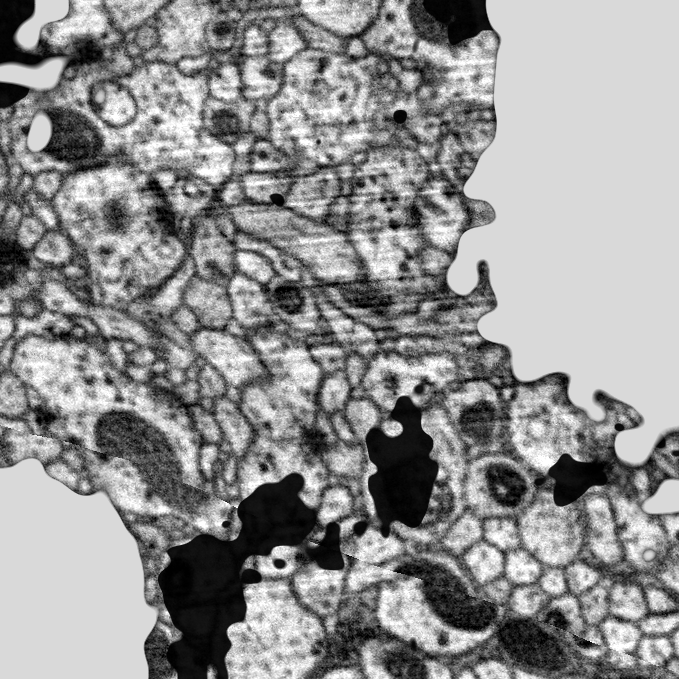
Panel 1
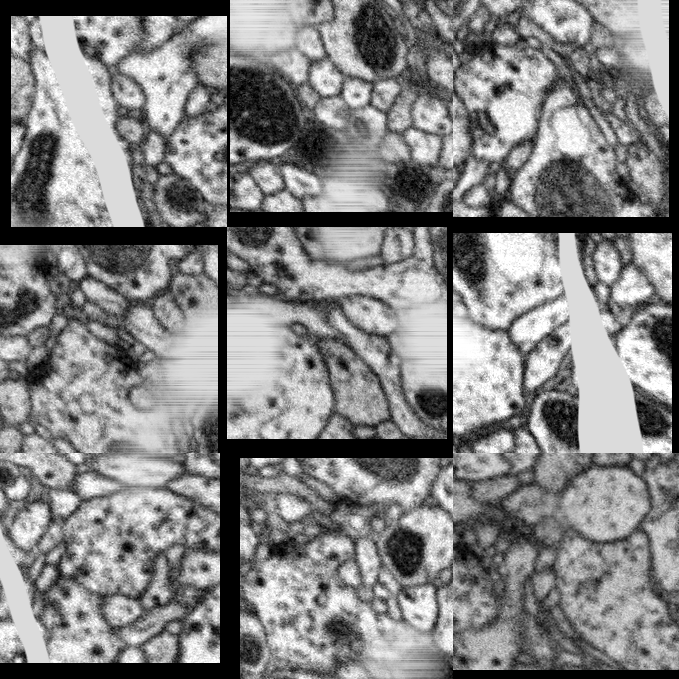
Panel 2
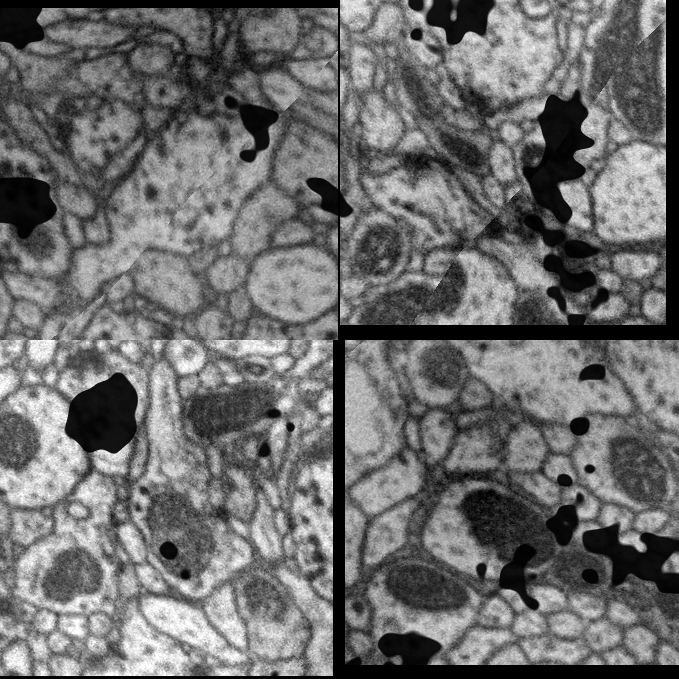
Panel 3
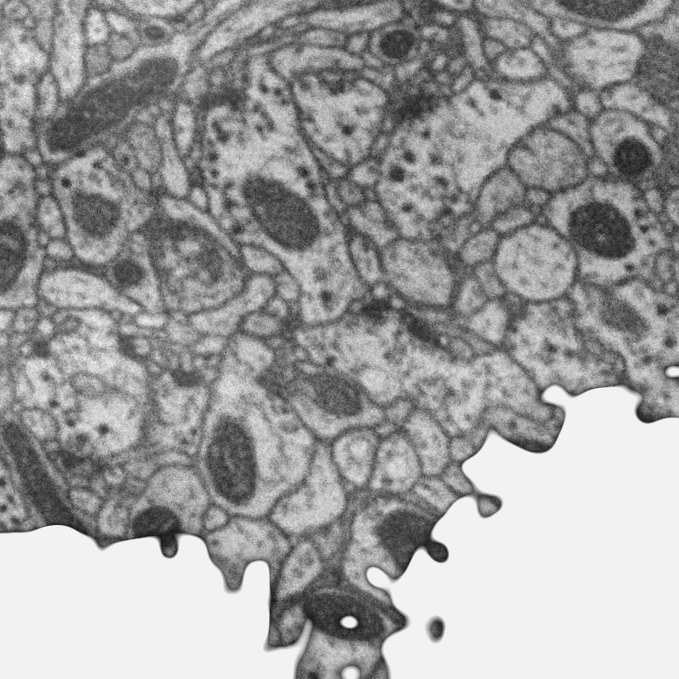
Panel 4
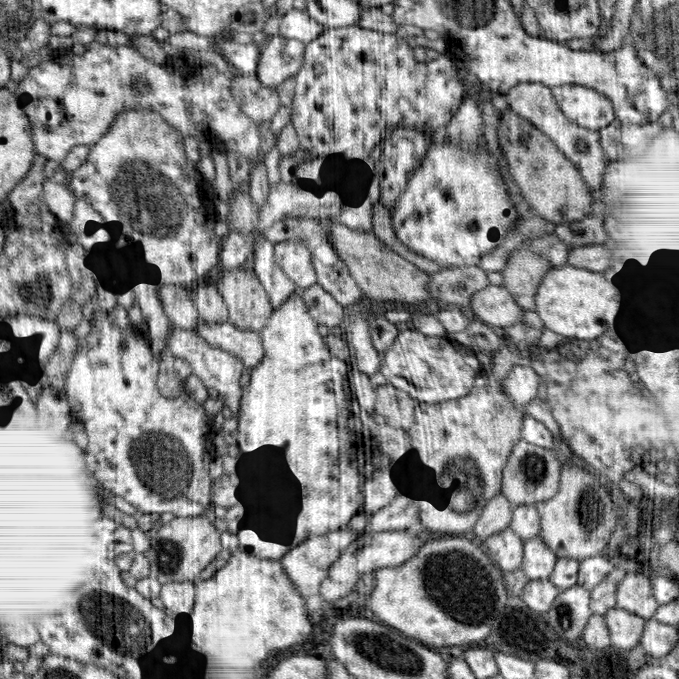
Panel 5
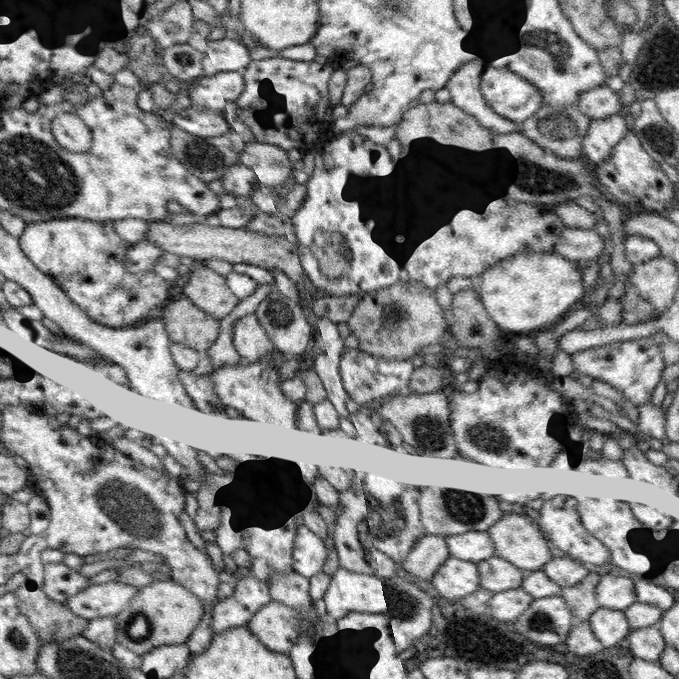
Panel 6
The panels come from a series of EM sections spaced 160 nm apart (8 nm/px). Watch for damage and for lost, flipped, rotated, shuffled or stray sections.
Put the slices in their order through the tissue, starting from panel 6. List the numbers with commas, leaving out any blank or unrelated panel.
6, 1, 5, 2, 3, 4

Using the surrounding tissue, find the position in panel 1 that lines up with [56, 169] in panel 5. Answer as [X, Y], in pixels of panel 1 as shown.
[35, 189]

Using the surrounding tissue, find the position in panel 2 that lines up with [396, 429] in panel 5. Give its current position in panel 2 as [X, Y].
[179, 222]

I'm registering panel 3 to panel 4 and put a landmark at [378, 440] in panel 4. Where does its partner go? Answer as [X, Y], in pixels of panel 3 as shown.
[470, 416]

